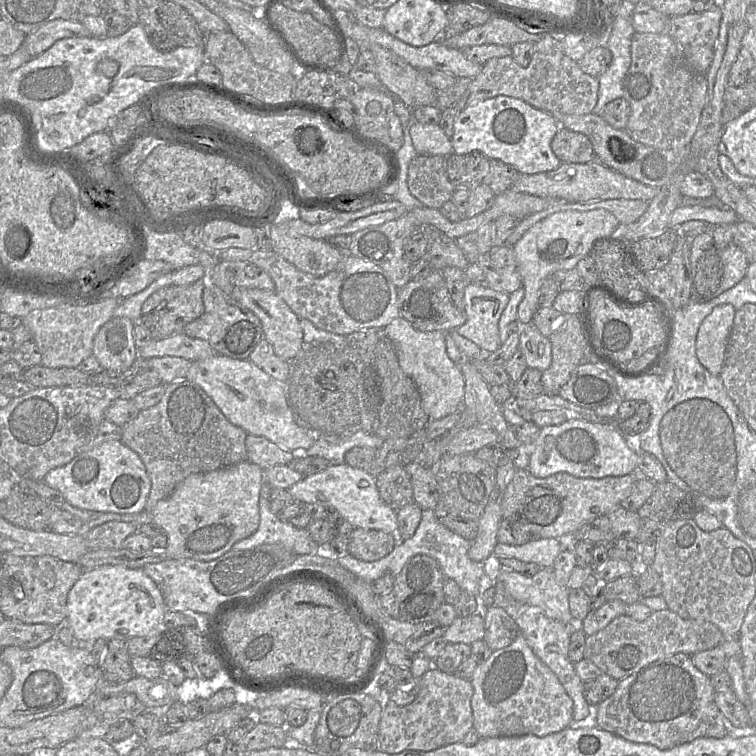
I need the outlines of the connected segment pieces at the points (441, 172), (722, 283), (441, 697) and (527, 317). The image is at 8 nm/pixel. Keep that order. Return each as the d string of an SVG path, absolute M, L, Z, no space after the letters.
M417 154L408 166L408 189L425 207L440 209L452 198L455 186L446 174L446 157Z
M709 229L694 236L690 243L690 266L692 275L691 300L708 302L739 283L747 273L749 261L735 244L723 248L716 246Z
M431 666L419 679L417 697L410 704L399 706L384 704L378 729L378 749L396 754L404 750L430 751L461 742L473 728L471 698L473 687L470 680L458 678Z
M594 209L557 212L527 230L512 247L524 289L524 297L517 310L518 322L532 323L533 316L539 308L539 289L546 277L560 270L576 268L577 263L590 254L593 244L599 239L611 237L619 225L618 219L609 211Z

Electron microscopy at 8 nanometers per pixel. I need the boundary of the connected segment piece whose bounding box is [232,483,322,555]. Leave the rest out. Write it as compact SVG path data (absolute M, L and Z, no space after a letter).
M263 483L259 494L259 526L250 536L233 544L233 550L250 550L263 544L281 544L297 555L316 554L322 550L310 537L307 528L297 528L288 520L277 518L269 507L272 488Z

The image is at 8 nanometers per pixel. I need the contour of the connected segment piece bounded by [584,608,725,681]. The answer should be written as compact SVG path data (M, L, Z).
M667 608L652 612L643 621L627 615L618 616L602 630L587 636L584 658L594 663L604 674L619 681L658 660L678 653L694 655L716 648L724 640L715 624L704 619L685 619Z

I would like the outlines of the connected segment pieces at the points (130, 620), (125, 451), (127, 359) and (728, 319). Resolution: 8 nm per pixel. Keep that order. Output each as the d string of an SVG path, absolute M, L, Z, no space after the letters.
M104 565L84 570L67 597L67 625L75 638L89 645L99 638L129 639L154 631L165 612L165 602L156 583L142 568Z
M120 440L105 441L89 450L82 450L68 464L50 470L43 480L76 508L117 514L145 510L151 486L139 455Z
M113 316L96 334L93 341L93 356L98 360L100 369L125 372L131 368L138 358L138 350L134 342L135 322L127 317Z
M731 304L716 306L702 321L696 339L700 363L713 375L720 375L736 310Z

